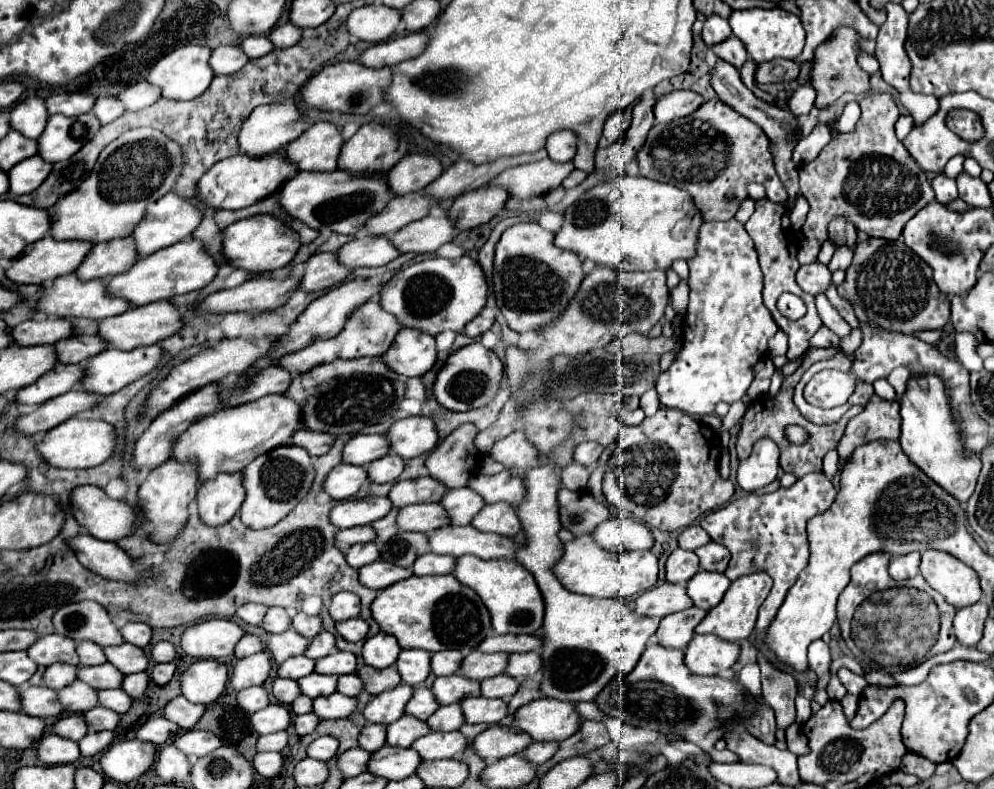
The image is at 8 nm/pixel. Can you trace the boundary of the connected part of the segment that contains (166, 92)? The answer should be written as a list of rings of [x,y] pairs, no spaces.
[[[184,45],[184,47],[178,47],[172,53],[168,53],[166,57],[162,57],[152,67],[152,71],[148,73],[146,81],[150,85],[158,87],[160,93],[162,93],[162,97],[166,97],[166,99],[190,101],[194,97],[200,97],[208,89],[208,85],[210,85],[210,81],[214,77],[212,69],[208,65],[208,59],[210,59],[210,49],[208,47],[200,47],[200,45]]]

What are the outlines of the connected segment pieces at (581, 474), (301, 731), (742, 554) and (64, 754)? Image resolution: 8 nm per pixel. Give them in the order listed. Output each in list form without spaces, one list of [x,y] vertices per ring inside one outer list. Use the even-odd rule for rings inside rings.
[[[570,463],[562,469],[562,485],[570,491],[578,491],[578,489],[584,489],[586,483],[588,483],[588,469],[584,465],[578,465],[578,463]]]
[[[314,713],[296,715],[296,719],[294,719],[294,727],[296,727],[296,733],[298,733],[298,735],[308,735],[308,733],[312,733],[312,731],[316,729],[318,721],[320,721],[320,719],[318,719]]]
[[[808,473],[790,489],[778,489],[776,493],[768,495],[746,493],[740,499],[730,501],[728,505],[708,513],[700,521],[710,539],[728,547],[728,551],[732,553],[728,569],[724,571],[730,581],[736,581],[736,577],[750,575],[754,571],[766,571],[772,577],[774,587],[770,591],[770,597],[766,597],[764,605],[760,607],[756,633],[766,631],[776,611],[780,609],[788,589],[796,583],[798,573],[808,565],[806,521],[814,515],[824,513],[834,503],[834,497],[836,489],[822,473]]]
[[[44,735],[38,741],[36,755],[46,765],[58,765],[58,763],[74,763],[80,757],[78,743],[58,737],[58,735]]]

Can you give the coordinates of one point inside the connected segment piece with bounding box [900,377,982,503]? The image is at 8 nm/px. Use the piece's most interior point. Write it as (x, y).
(929, 436)

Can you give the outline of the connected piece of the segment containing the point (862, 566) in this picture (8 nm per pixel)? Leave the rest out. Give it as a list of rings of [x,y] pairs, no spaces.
[[[872,553],[852,567],[852,581],[838,599],[838,623],[844,639],[850,637],[850,621],[854,609],[862,601],[866,601],[870,593],[878,589],[890,589],[890,575],[888,575],[890,559],[892,559],[890,553]]]

